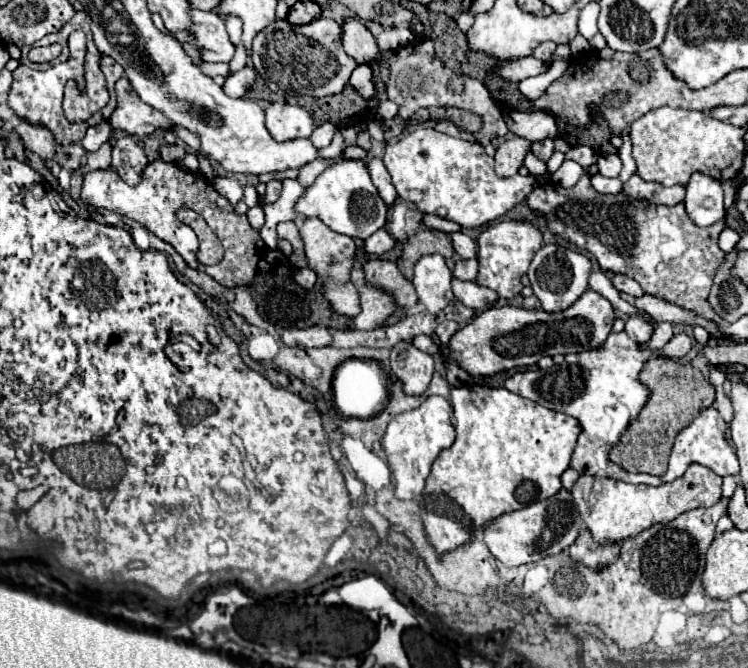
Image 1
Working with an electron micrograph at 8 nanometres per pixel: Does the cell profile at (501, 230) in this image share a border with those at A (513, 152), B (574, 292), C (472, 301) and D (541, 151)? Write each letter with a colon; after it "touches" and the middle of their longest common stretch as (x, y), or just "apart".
A: apart
B: touches (531, 259)
C: touches (488, 288)
D: apart

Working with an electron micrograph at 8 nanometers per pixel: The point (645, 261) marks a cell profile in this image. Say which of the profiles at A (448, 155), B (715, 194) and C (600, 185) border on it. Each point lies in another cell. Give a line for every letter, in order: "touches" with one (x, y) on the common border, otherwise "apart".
A: touches (532, 190)
B: touches (693, 222)
C: touches (602, 192)

